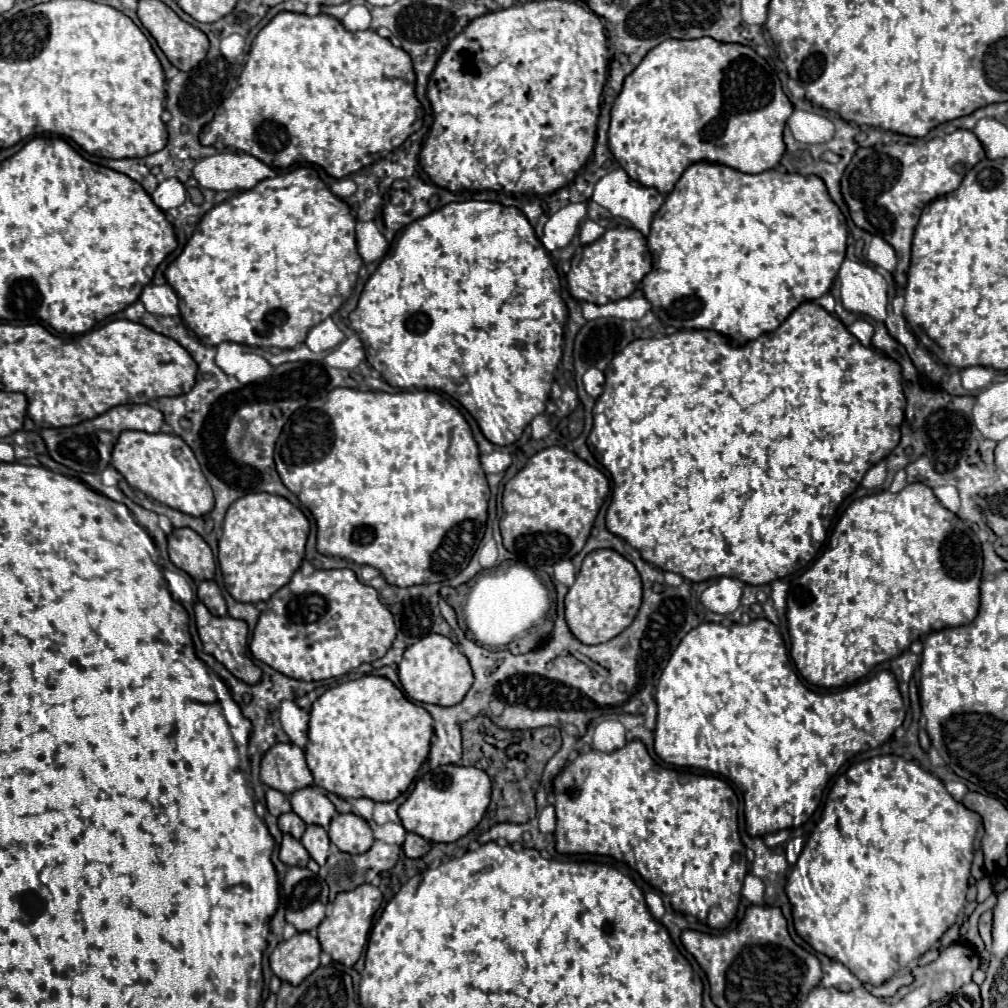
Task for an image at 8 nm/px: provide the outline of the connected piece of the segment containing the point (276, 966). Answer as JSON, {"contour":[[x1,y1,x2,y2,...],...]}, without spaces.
{"contour":[[297,932,291,940,281,942,269,956,273,974,281,982,299,986,311,972,319,968,321,946,309,932]]}

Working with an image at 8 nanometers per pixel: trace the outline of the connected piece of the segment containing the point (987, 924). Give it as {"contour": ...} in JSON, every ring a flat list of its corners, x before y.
{"contour":[[987,910,979,920,979,934,981,934,987,948,991,946,991,928,993,928,993,914]]}

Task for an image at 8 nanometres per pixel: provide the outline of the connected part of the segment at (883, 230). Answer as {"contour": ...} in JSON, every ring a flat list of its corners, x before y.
{"contour":[[955,130,953,134,933,138,923,146,877,144,871,148,857,148,841,178,841,194,857,228,881,236,897,252,897,268,893,272,897,284,907,284,911,240,923,206,939,194,959,188,963,176,983,158,983,146,969,130]]}

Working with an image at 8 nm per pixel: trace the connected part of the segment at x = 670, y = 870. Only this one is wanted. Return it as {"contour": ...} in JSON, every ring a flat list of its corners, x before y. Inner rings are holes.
{"contour":[[639,740,627,742,621,750,615,750,611,754,599,752,599,750,591,750,591,752,583,752,575,758,575,762,567,764,563,768,563,772,555,778,553,782,553,794,555,794,555,812,557,812,557,830,555,830,555,842,557,842,557,852,561,854,601,854,601,856,611,856,615,860,627,862,633,870,637,870,655,890,659,890,661,894,665,894,671,902,671,908,675,912,687,912,691,916,695,916,699,922,707,924,713,930,723,930,727,928,737,914,739,908,739,898,741,898,741,888,743,888,743,880,749,874,749,866,747,866,747,856,745,856,745,846,739,838,739,830,737,830,737,808,739,808,739,800,733,792,733,788,715,776,703,776,703,774,693,774,689,770,677,770,677,768,663,768,659,766,649,752,645,750,645,746]]}

